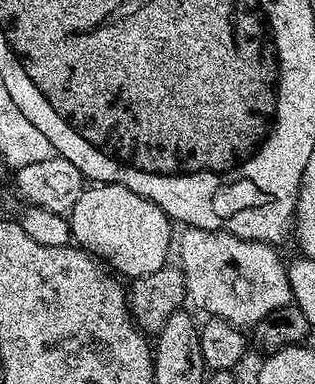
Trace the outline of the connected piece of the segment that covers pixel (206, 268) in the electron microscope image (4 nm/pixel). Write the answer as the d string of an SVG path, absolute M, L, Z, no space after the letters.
M186 227L183 235L176 239L176 259L186 279L186 294L207 316L223 319L243 329L253 328L268 313L287 306L291 302L290 277L287 264L274 255L275 248L255 239L241 239L227 231L209 231L199 227Z

